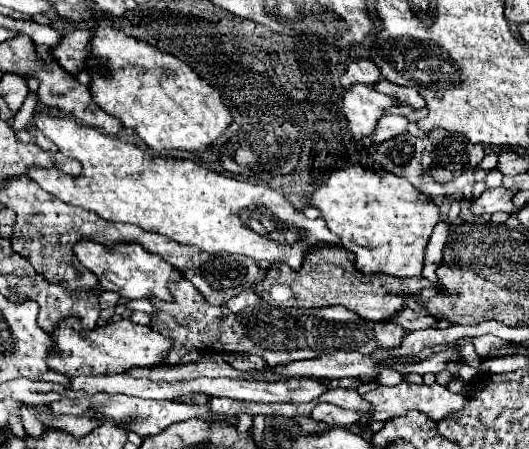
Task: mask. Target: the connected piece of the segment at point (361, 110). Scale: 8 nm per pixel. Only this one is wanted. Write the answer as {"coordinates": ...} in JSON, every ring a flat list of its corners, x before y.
{"coordinates":[[356,85,344,93,342,113,352,125,350,133,354,135,354,139,362,139,372,137,378,119,384,115,386,109,396,105,398,105,396,97,388,97,366,85]]}

